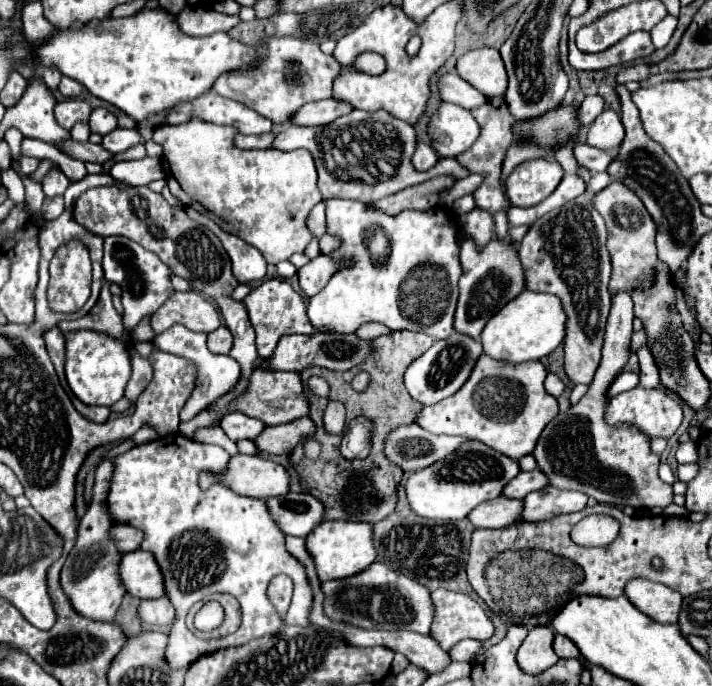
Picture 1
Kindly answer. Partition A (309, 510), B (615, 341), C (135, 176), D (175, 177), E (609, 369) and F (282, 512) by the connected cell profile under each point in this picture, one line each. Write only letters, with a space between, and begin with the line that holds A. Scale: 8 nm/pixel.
A F
B E
C
D

